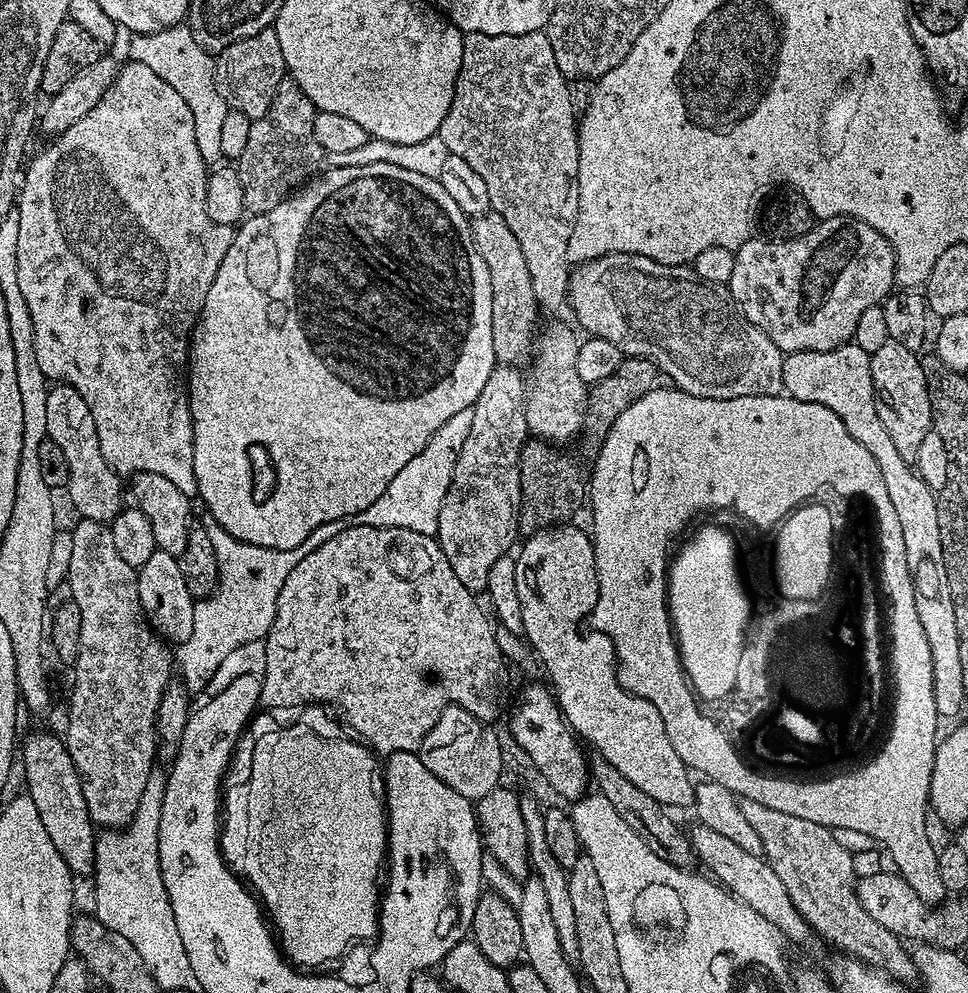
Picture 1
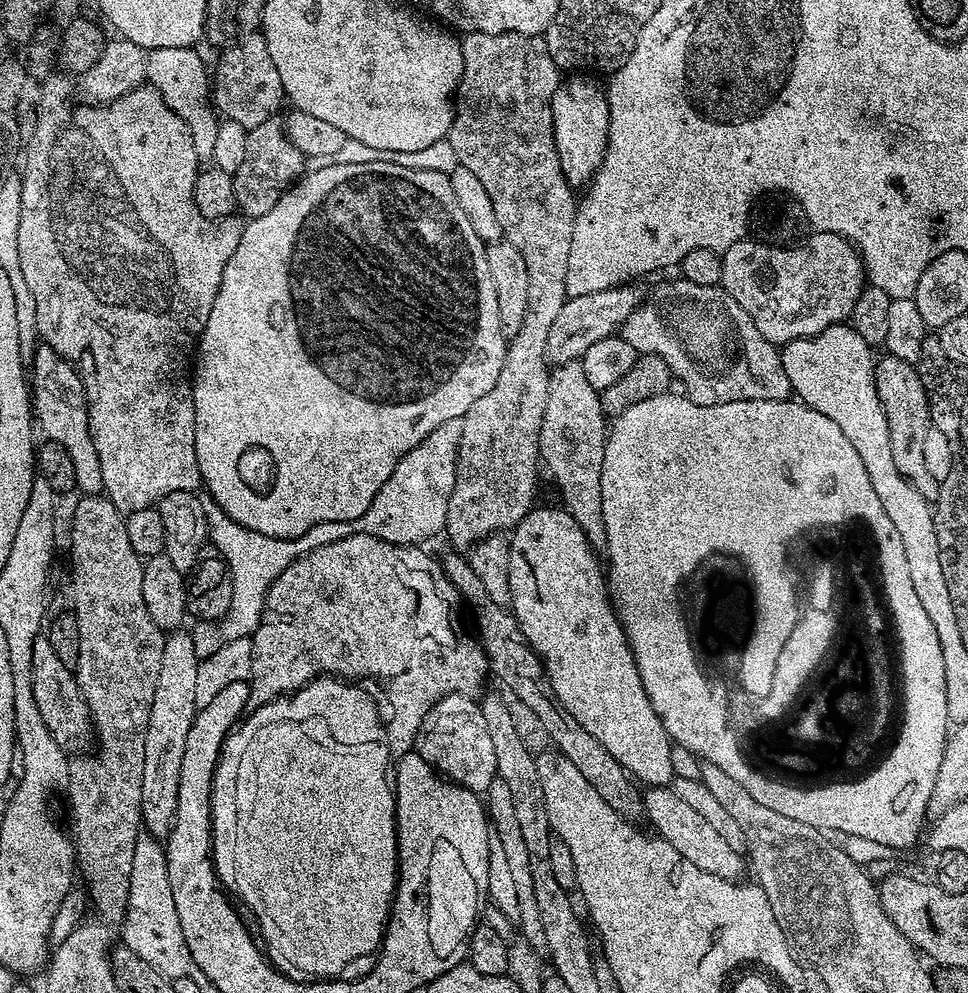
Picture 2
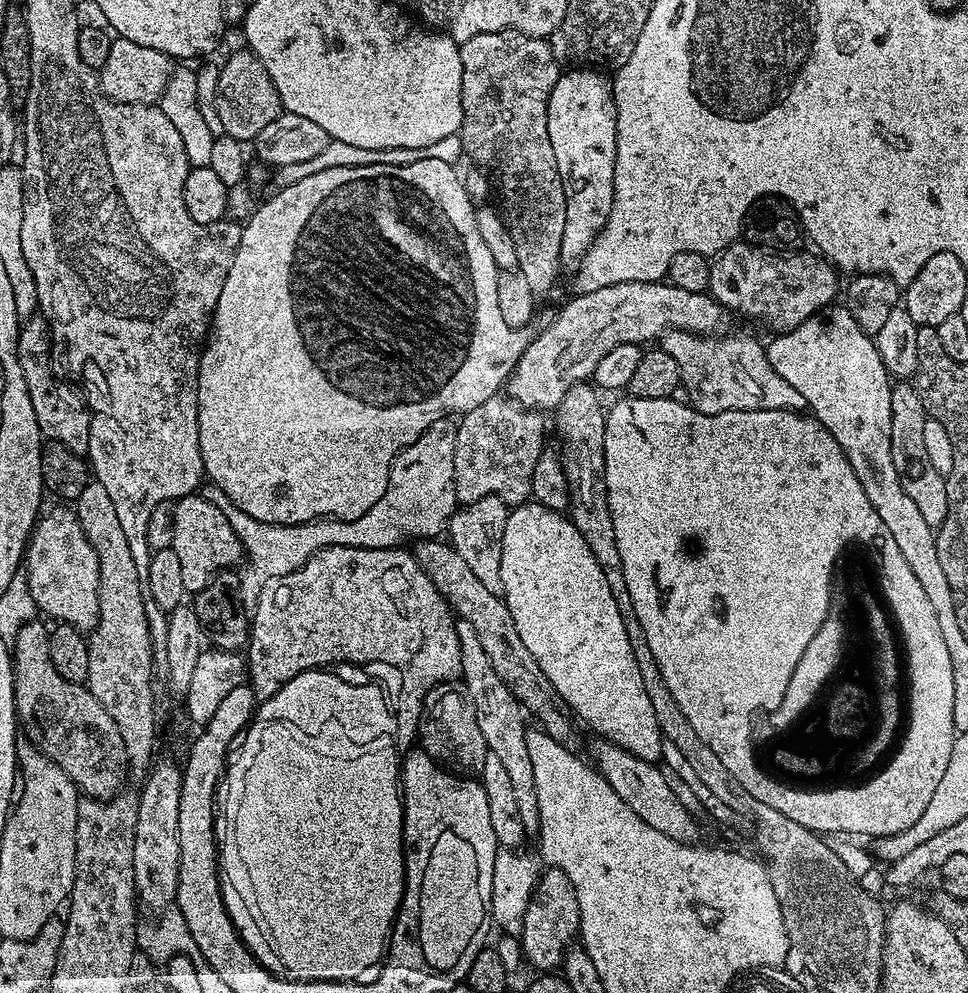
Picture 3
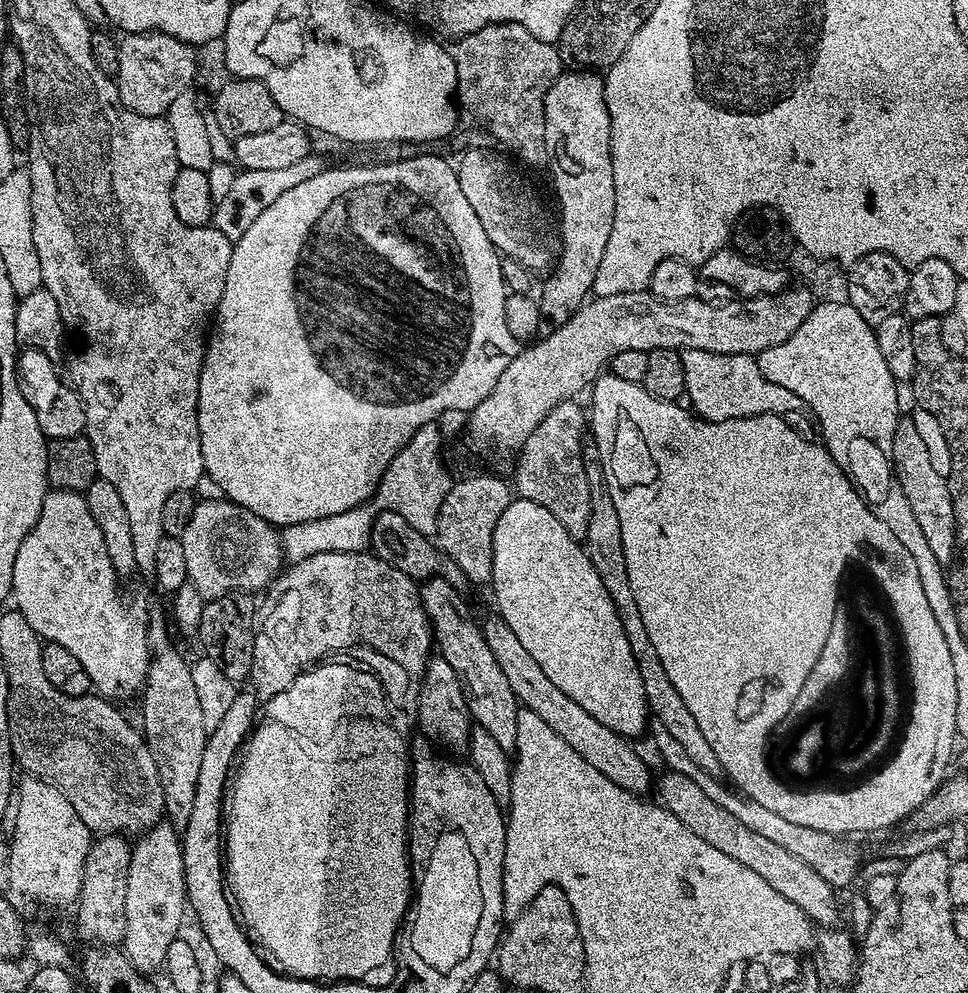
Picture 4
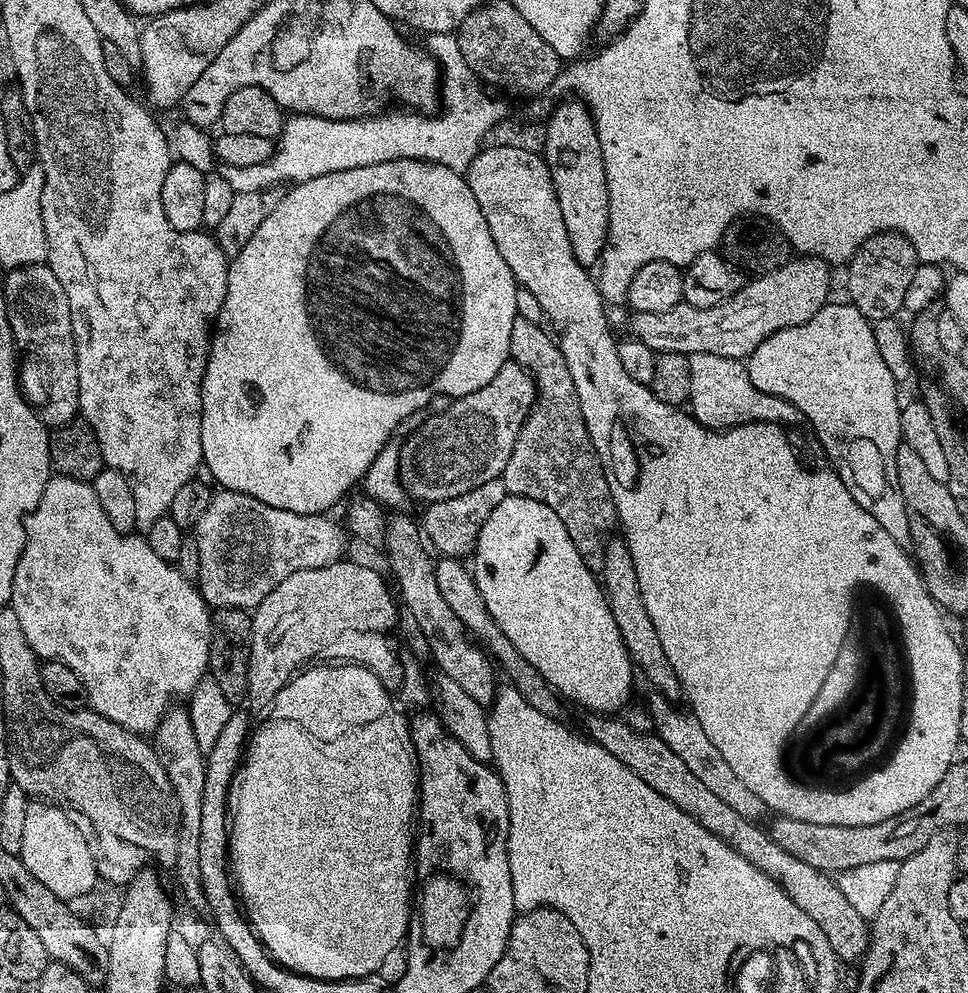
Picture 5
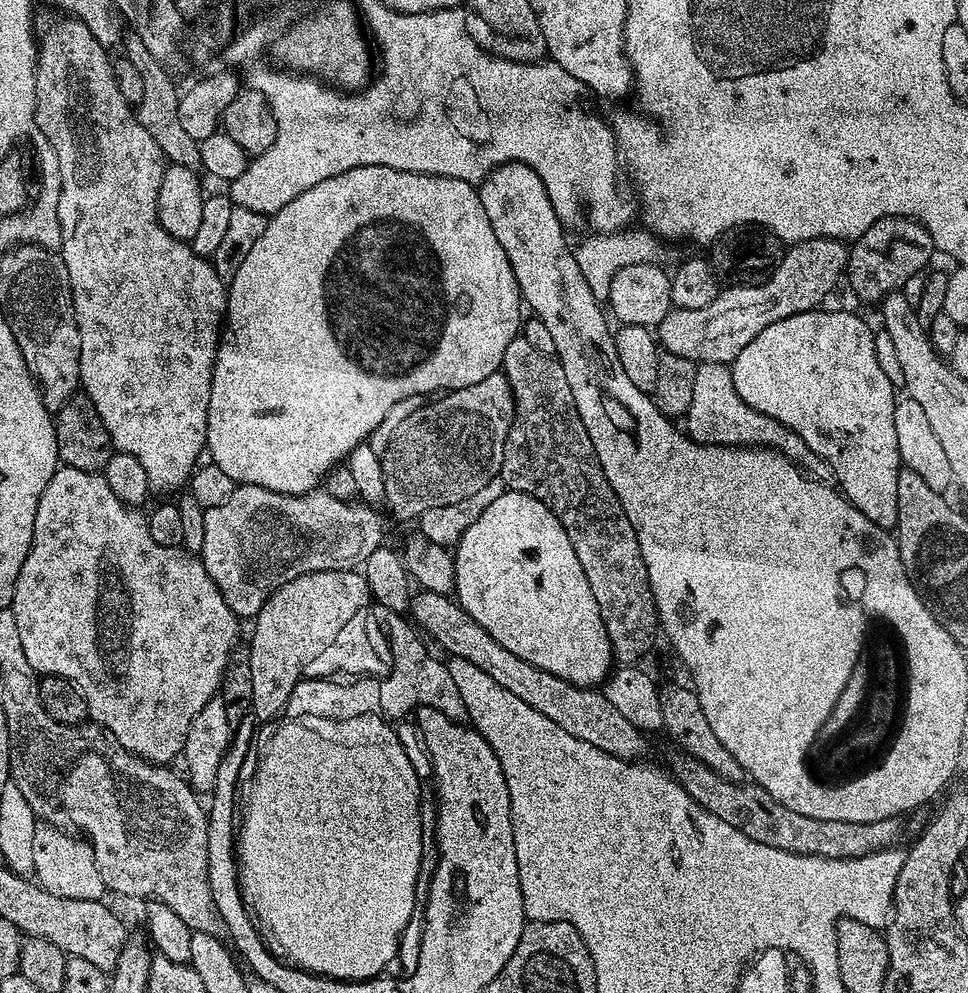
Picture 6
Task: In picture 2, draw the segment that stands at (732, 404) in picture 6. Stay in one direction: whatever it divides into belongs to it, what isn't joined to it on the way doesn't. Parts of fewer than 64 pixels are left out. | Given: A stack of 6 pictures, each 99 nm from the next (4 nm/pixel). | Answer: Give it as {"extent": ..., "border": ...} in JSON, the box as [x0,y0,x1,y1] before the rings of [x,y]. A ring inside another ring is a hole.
{"extent":[619,279,793,406],"border":[[[677,279],[673,288],[660,292],[652,304],[641,303],[630,314],[630,318],[620,327],[619,335],[634,346],[637,354],[649,356],[658,354],[666,366],[670,366],[673,377],[686,382],[688,399],[698,402],[698,406],[718,406],[722,402],[746,402],[747,400],[787,400],[793,395],[790,378],[782,370],[780,348],[766,338],[762,338],[758,326],[734,302],[731,294],[722,286],[694,286],[694,282]]]}

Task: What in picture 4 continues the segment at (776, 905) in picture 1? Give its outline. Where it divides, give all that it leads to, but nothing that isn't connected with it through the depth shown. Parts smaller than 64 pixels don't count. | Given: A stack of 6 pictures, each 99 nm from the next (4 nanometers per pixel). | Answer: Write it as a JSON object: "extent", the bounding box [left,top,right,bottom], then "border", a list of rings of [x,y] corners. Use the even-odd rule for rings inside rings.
{"extent":[482,615,653,794],"border":[[[491,615],[482,620],[486,646],[494,650],[494,658],[498,658],[498,666],[502,666],[502,674],[506,674],[506,682],[510,682],[510,690],[514,690],[517,701],[538,714],[538,718],[542,718],[542,722],[546,722],[546,726],[550,726],[550,730],[554,730],[554,734],[558,734],[558,738],[562,738],[562,742],[566,742],[570,750],[575,750],[582,758],[586,758],[586,762],[590,762],[594,770],[606,774],[606,778],[622,786],[622,790],[644,794],[651,784],[653,787],[653,773],[638,758],[633,745],[625,737],[610,730],[610,726],[602,726],[598,718],[590,718],[590,714],[586,714],[586,710],[582,710],[578,702],[574,702],[567,694],[562,694],[562,690],[558,690],[558,686],[554,686],[554,682],[546,678],[542,666],[538,666],[538,662],[530,658],[530,654],[522,647],[522,642],[518,642],[514,630],[506,626],[500,615]]]}

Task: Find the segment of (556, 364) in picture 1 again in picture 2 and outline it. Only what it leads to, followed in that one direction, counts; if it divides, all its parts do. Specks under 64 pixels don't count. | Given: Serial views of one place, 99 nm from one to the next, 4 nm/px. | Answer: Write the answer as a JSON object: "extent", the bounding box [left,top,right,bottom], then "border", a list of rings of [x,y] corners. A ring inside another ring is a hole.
{"extent":[538,360,607,550],"border":[[[568,360],[565,364],[553,367],[548,378],[546,410],[542,414],[542,430],[538,434],[540,459],[543,467],[548,467],[556,488],[560,491],[563,507],[582,526],[582,534],[597,550],[607,549],[606,522],[602,522],[602,458],[606,439],[606,414],[600,405],[600,393],[590,386],[586,370],[582,370],[579,360]]]}

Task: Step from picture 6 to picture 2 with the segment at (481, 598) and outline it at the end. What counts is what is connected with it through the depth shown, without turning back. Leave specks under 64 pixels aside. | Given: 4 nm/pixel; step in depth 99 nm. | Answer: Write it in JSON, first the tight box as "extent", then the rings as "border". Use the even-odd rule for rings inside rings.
{"extent":[510,506,674,786],"border":[[[560,506],[533,507],[510,532],[510,611],[516,617],[528,645],[543,660],[544,671],[554,686],[554,694],[558,694],[558,702],[562,702],[571,716],[593,738],[598,738],[598,742],[602,742],[614,758],[618,758],[629,776],[644,786],[668,786],[674,779],[671,766],[673,742],[642,686],[628,635],[612,607],[605,569],[601,561],[600,564],[596,561],[596,556],[597,549],[592,547],[586,534],[582,534],[582,526],[574,522],[567,510]]]}

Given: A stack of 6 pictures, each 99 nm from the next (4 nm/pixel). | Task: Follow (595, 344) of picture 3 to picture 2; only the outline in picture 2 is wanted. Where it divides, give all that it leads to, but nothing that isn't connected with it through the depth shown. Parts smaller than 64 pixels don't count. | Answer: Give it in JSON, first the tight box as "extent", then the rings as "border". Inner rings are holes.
{"extent":[548,286,638,365],"border":[[[617,286],[598,290],[594,294],[582,294],[568,299],[558,310],[558,319],[550,326],[548,339],[548,356],[553,365],[565,364],[568,360],[579,360],[598,342],[598,338],[619,333],[620,327],[630,318],[630,314],[638,306],[636,292],[632,286]]]}

